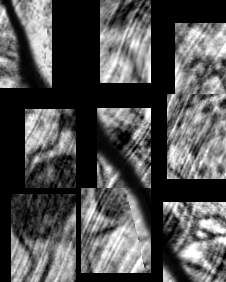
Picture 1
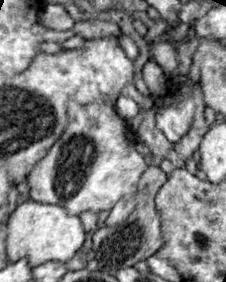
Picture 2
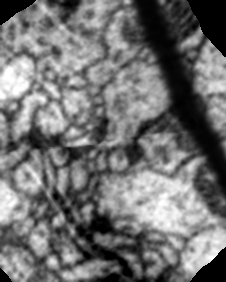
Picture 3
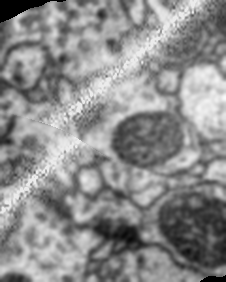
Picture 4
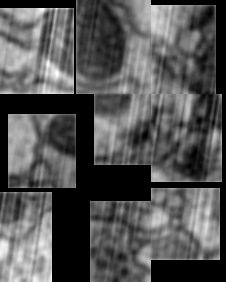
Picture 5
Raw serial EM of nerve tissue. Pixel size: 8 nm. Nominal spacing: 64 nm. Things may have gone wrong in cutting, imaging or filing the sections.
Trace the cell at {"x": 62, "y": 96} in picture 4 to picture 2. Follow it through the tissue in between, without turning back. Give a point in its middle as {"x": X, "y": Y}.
{"x": 189, "y": 145}

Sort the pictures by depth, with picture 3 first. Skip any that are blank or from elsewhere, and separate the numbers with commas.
3, 2, 5, 1, 4

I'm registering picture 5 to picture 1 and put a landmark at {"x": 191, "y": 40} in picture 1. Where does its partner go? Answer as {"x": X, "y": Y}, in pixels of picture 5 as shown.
{"x": 207, "y": 194}

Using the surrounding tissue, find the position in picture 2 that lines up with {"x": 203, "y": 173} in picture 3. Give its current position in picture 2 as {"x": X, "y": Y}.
{"x": 51, "y": 120}

